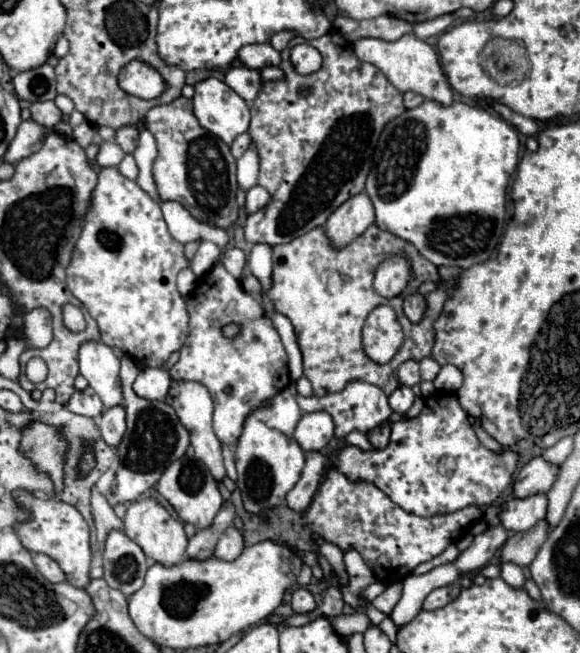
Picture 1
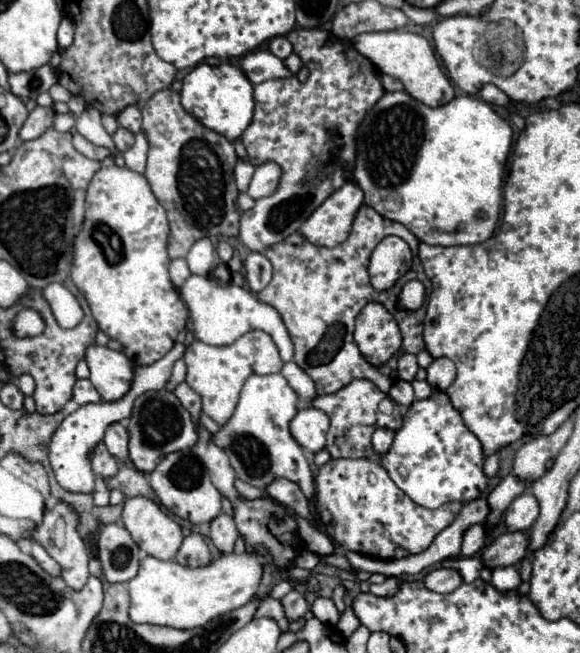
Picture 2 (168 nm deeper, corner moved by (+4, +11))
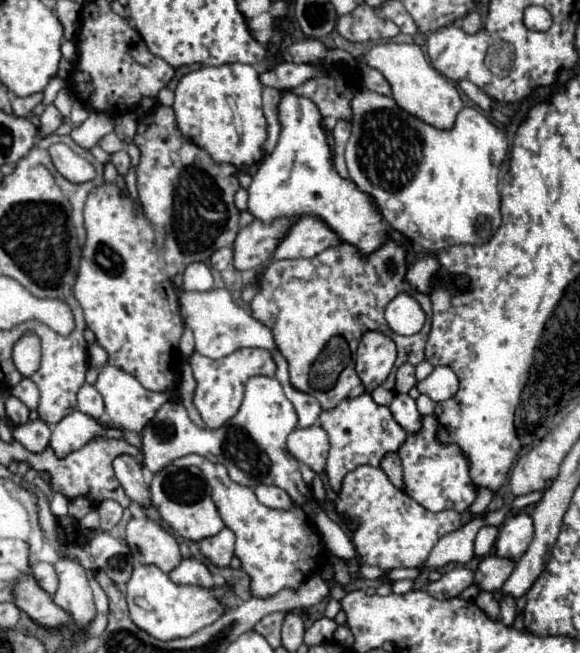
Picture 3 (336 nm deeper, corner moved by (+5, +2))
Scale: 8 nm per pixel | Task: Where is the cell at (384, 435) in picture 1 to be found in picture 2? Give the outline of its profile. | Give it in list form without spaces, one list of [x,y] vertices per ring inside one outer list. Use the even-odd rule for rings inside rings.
[[[377,428],[375,434],[373,434],[373,448],[377,454],[385,454],[393,442],[393,436],[395,432],[393,430],[387,430],[387,428]]]

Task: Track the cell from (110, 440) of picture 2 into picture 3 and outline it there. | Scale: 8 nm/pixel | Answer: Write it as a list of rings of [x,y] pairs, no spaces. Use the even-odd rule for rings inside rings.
[[[122,455],[122,457],[114,459],[114,471],[116,471],[116,477],[118,477],[120,485],[124,487],[126,495],[130,497],[130,501],[148,509],[152,505],[152,501],[150,501],[150,491],[142,479],[142,465],[134,457]]]

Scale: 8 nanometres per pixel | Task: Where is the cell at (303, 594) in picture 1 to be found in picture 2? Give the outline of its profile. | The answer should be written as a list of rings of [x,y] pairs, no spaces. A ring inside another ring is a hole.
[[[291,590],[281,602],[283,602],[285,614],[287,614],[289,620],[297,620],[297,618],[301,618],[301,616],[307,612],[307,608],[309,608],[307,602],[305,602],[305,598],[303,598],[303,594],[297,592],[297,590]]]

